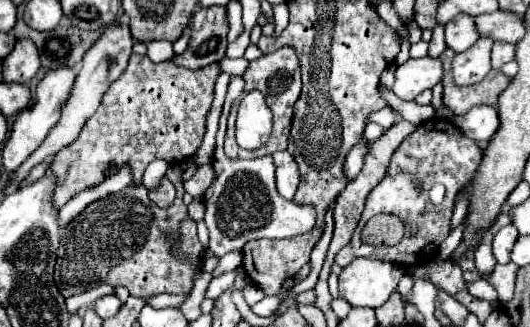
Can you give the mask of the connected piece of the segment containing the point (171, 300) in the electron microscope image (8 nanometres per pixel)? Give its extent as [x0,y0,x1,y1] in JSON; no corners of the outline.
[145,293,185,309]

